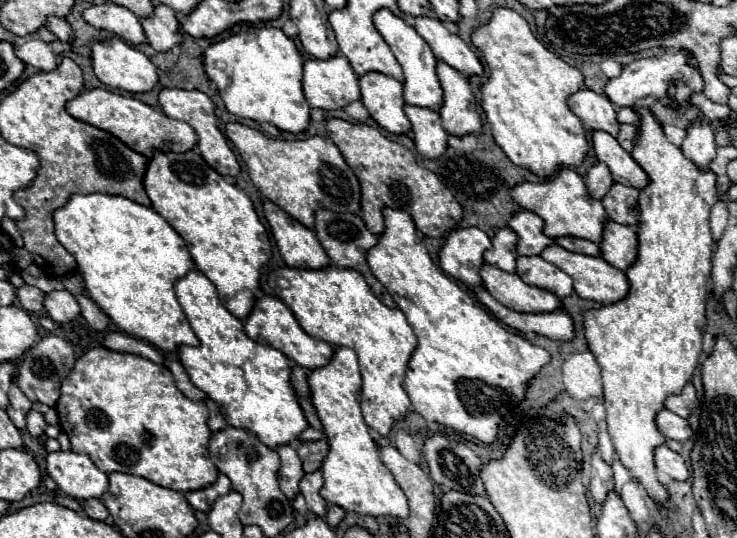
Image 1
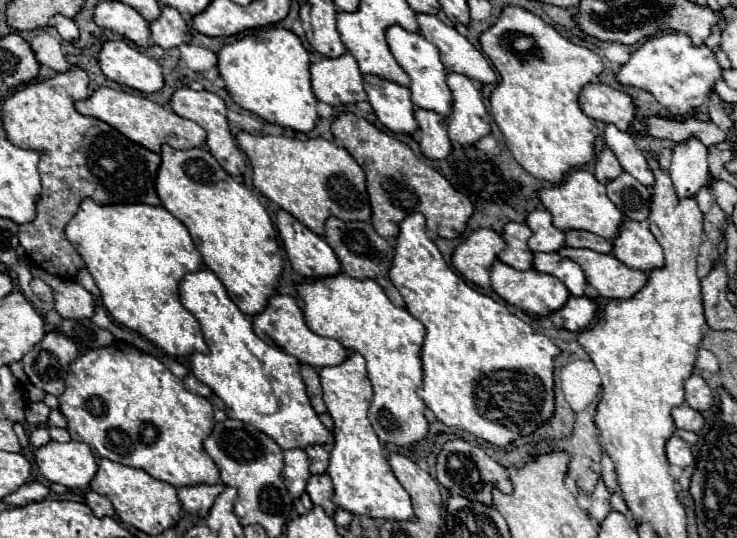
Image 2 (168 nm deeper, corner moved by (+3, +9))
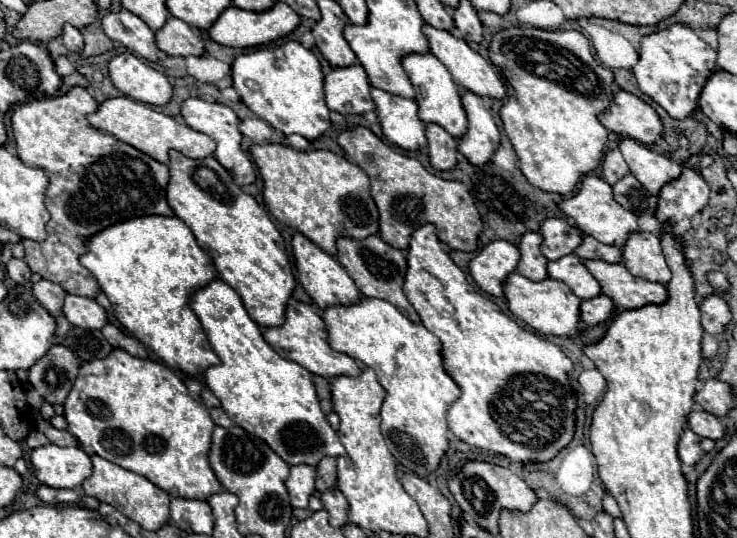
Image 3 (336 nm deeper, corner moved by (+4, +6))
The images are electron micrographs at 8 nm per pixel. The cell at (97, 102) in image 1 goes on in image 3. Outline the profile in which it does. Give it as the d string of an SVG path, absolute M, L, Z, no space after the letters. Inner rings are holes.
M118 96L118 98L108 98L106 102L102 102L98 106L98 110L94 114L88 116L88 122L104 132L110 132L112 136L120 138L122 142L138 148L140 152L148 154L150 158L166 164L168 152L170 150L178 150L188 158L194 160L202 160L206 156L212 156L216 150L216 142L212 138L208 138L206 134L200 134L196 130L192 130L190 126L186 126L184 122L166 116L162 112L156 112L152 106L142 104L138 100L126 98L126 96Z

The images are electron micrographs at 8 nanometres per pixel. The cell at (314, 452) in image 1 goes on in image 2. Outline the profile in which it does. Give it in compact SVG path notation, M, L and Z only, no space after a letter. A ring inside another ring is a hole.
M309 445L309 447L305 447L305 453L309 457L311 473L325 473L325 469L329 465L331 445Z

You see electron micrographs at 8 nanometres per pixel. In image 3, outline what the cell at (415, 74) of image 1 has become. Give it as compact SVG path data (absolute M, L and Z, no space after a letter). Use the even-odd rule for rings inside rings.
M408 54L404 60L404 70L414 86L416 92L416 102L420 106L420 120L424 124L438 124L442 126L446 132L450 132L452 138L462 138L468 130L468 120L466 120L466 112L462 108L462 100L460 100L460 92L456 90L456 84L452 82L452 76L448 72L448 68L432 54Z

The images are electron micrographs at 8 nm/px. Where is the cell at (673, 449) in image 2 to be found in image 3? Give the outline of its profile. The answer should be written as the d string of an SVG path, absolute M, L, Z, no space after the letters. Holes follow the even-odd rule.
M690 428L684 430L680 444L678 444L678 456L684 464L696 464L702 458L702 448L700 448L700 436L694 434Z

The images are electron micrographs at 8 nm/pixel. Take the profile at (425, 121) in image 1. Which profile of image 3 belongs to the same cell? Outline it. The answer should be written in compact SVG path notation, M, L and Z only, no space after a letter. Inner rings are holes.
M436 124L426 126L428 150L430 150L430 164L436 170L452 170L458 162L458 142Z

